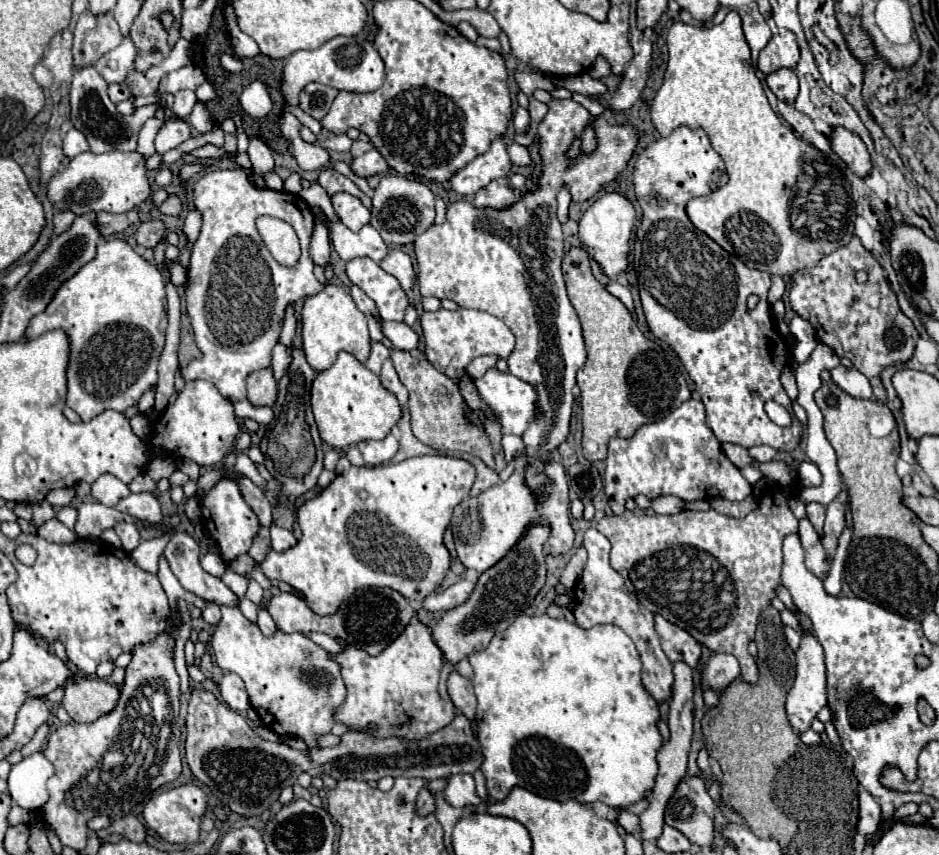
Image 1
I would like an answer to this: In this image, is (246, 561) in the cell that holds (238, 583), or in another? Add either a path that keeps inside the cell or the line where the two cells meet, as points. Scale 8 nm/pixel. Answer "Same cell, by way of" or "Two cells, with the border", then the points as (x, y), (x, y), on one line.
Two cells, with the border (227, 570), (233, 571), (234, 573), (238, 573), (238, 575), (245, 575), (248, 577)

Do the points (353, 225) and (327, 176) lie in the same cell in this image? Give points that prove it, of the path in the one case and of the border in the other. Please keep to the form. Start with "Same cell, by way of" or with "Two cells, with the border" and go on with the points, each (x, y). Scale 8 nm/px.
Two cells, with the border (331, 198), (332, 195), (336, 195), (336, 193), (346, 192), (350, 195), (356, 196), (369, 210), (371, 210)

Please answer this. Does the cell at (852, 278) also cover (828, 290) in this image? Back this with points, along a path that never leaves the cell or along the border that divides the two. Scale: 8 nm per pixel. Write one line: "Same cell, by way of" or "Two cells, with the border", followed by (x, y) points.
Same cell, by way of (838, 286)

